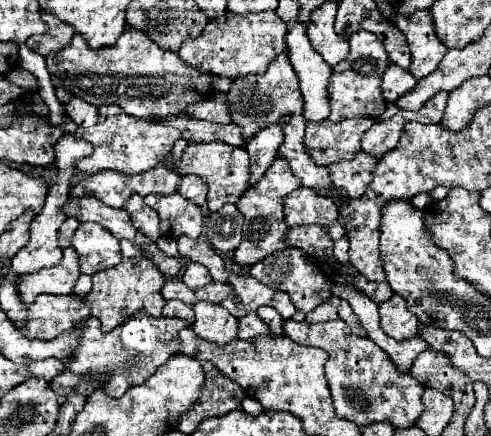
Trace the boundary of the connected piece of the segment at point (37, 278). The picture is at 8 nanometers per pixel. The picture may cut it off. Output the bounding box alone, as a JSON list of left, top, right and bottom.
[17,247,79,305]

